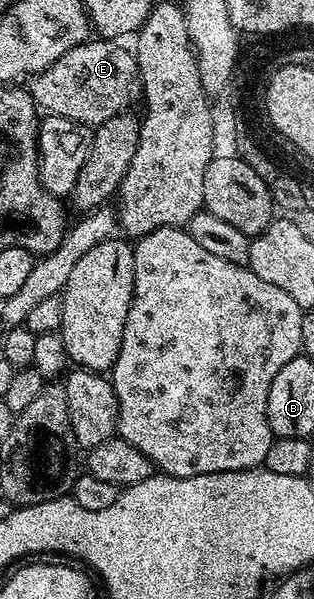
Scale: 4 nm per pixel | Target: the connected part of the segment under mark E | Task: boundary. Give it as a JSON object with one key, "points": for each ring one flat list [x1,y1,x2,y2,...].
{"points":[[101,37,91,38,89,41,76,45,64,53,54,62,47,71,42,71,33,76,32,85,28,90,33,97,35,104,46,115,59,115,68,117,68,121,76,121,87,129,99,127,104,121,123,114,133,97,134,91,139,90,140,80,138,78,138,60,133,54,130,55,122,48,123,44,118,41,111,41]]}

